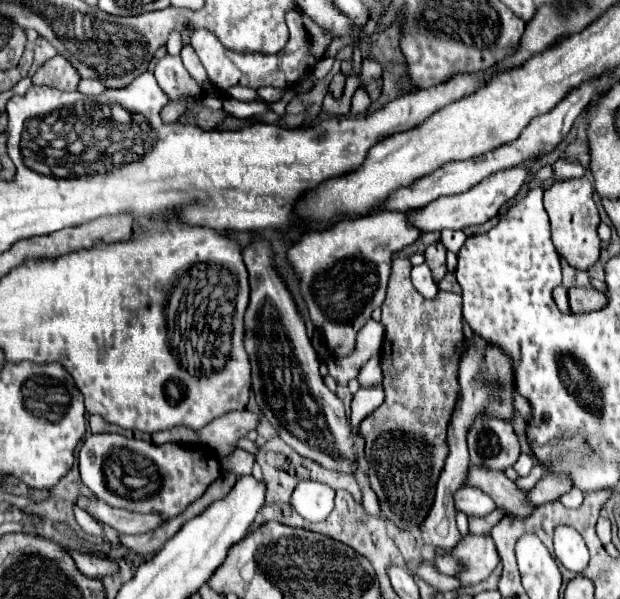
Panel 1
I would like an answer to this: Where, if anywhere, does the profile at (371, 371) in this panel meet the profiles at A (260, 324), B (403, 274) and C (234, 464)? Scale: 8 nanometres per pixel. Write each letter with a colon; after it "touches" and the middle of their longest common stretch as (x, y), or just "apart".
A: apart
B: touches (382, 369)
C: apart

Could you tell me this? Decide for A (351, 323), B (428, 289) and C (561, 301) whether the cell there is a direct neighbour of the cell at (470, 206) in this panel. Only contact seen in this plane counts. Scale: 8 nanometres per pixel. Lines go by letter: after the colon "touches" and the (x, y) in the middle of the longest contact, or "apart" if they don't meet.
A: touches (411, 224)
B: apart
C: apart

